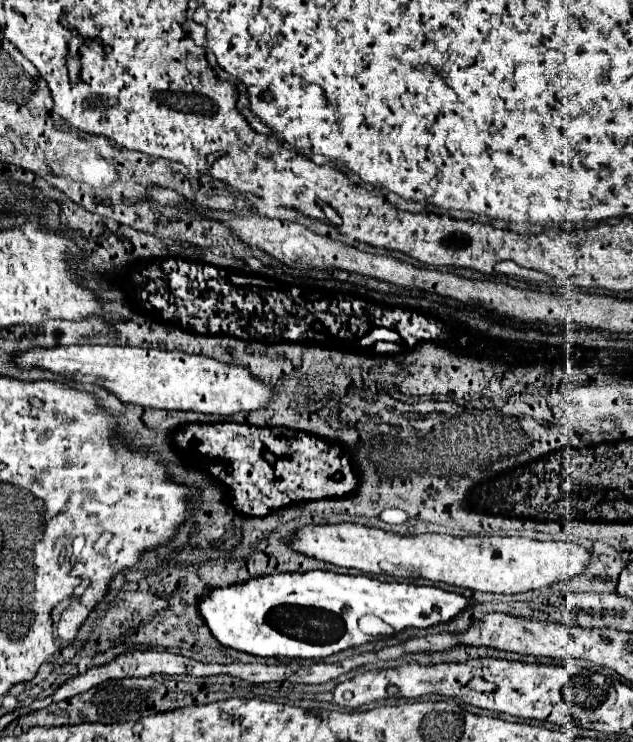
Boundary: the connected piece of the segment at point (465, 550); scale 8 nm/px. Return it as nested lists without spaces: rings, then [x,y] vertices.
[[[360,524],[304,526],[294,536],[294,550],[336,566],[362,570],[364,574],[426,578],[430,582],[446,582],[452,586],[500,594],[530,592],[556,582],[568,582],[582,574],[590,564],[590,552],[572,542],[538,542],[530,538],[502,536],[400,536]]]

